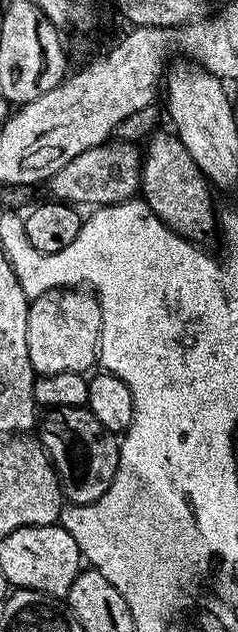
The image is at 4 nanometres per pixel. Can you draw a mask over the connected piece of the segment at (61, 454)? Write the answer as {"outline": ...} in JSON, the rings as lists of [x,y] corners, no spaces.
{"outline":[[[60,406],[59,408],[46,408],[41,413],[36,424],[37,439],[42,442],[42,449],[50,455],[50,460],[54,464],[54,469],[58,475],[58,481],[62,484],[63,497],[70,504],[91,504],[96,502],[106,493],[108,486],[116,478],[116,470],[120,462],[118,453],[119,437],[115,433],[109,432],[104,426],[100,426],[100,421],[96,419],[96,414],[92,414],[90,409],[83,406]]]}

